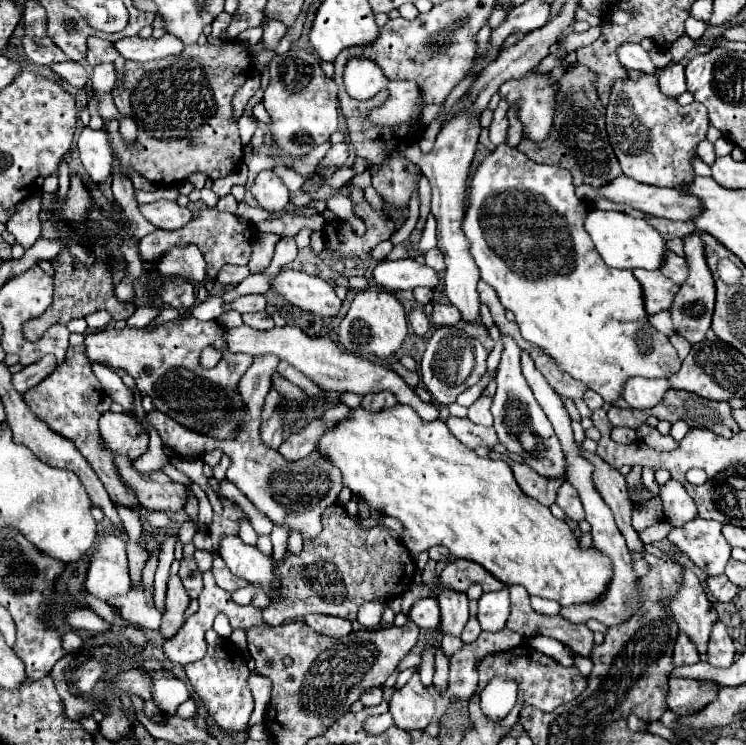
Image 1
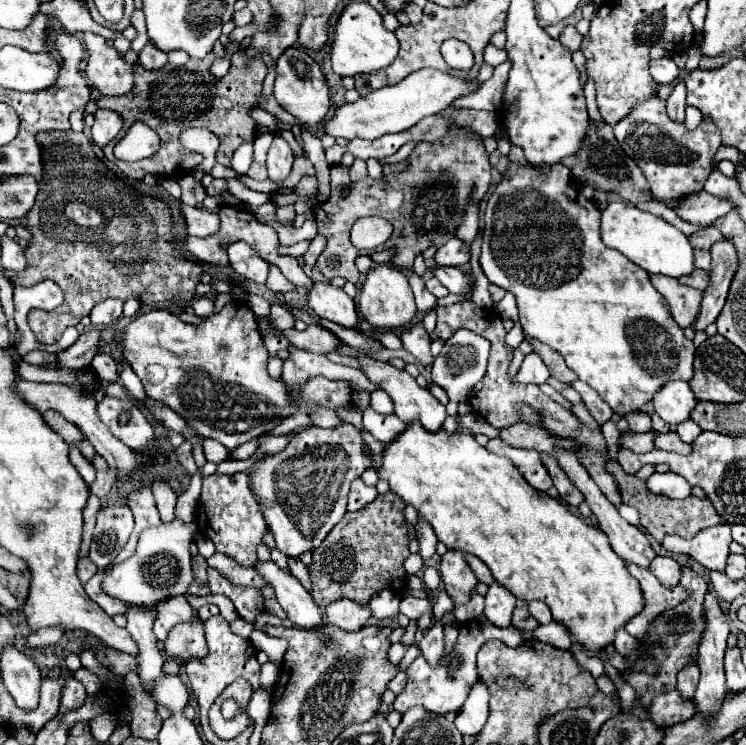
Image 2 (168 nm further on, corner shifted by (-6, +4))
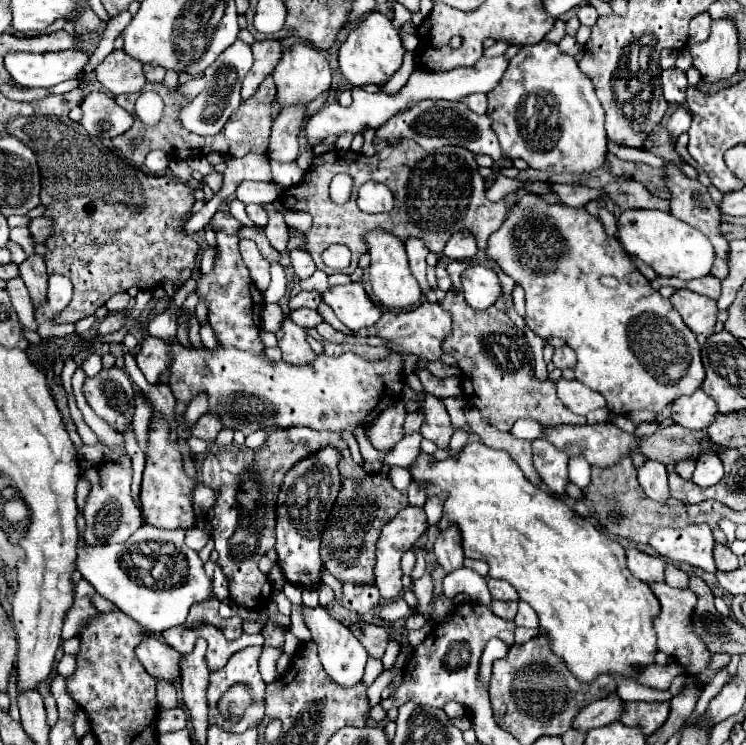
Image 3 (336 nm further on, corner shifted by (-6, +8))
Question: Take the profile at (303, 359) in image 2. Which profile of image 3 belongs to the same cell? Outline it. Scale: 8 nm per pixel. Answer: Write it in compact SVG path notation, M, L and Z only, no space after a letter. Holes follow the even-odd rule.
M284 320L280 334L276 334L278 346L282 350L282 360L288 364L310 364L316 360L316 352L306 342L306 332L302 326Z

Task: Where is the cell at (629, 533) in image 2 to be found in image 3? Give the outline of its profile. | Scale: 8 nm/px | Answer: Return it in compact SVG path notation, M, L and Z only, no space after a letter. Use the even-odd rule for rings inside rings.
M626 548L626 566L642 582L662 582L666 560L660 556L650 556L638 548Z

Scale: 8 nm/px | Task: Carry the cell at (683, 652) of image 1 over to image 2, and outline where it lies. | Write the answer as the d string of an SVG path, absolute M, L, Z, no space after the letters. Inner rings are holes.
M696 664L686 666L686 668L678 674L678 686L676 686L676 690L680 692L680 696L682 696L684 700L692 700L692 698L694 698L698 678L700 678L700 670L698 670Z

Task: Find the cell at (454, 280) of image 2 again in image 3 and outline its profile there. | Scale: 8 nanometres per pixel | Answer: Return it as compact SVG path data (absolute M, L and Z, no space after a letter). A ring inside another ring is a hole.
M480 264L468 266L462 272L462 288L464 288L466 302L476 310L490 308L502 292L496 272Z

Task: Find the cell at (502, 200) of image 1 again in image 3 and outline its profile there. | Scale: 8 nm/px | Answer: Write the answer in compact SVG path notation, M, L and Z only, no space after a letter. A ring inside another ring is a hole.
M526 194L526 196L522 196L520 202L510 206L508 216L506 216L504 224L500 226L500 230L496 230L488 238L488 246L486 246L484 254L486 254L486 260L490 262L492 268L500 268L504 274L508 274L516 284L520 284L524 288L524 292L526 292L526 316L524 316L524 320L530 326L530 330L540 338L558 336L558 338L566 340L566 344L578 356L578 364L574 368L576 380L582 382L584 386L588 386L590 390L600 392L606 398L606 406L610 408L610 412L614 412L614 414L630 414L634 410L662 412L664 406L674 402L676 398L680 398L680 394L692 394L696 388L700 388L700 382L704 380L704 368L702 368L702 360L700 360L700 346L696 342L696 334L692 334L692 330L688 330L688 326L684 324L680 314L674 310L670 300L662 298L652 288L652 284L640 274L634 260L628 254L624 254L624 250L620 248L618 240L614 236L606 234L602 220L588 214L586 208L572 208L572 206L562 204L562 202L550 204L544 198L540 198L538 194Z

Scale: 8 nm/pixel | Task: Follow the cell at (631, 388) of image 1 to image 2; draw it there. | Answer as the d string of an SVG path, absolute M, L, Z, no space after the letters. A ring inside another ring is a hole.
M672 380L668 382L652 400L656 414L668 424L680 424L690 420L690 414L696 406L696 396L688 382Z

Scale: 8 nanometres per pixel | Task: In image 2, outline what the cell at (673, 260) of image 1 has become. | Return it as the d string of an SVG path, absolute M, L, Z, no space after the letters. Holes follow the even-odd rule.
M694 270L690 276L682 276L678 278L680 284L686 284L686 286L692 286L692 288L698 288L698 290L706 290L708 288L708 282L710 282L710 276L706 270Z

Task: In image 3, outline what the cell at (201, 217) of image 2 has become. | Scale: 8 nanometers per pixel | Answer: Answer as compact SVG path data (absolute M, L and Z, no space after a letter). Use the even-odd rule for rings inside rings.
M218 210L214 216L212 216L212 220L210 220L210 226L212 226L212 230L214 232L226 232L226 234L236 234L236 230L240 230L240 222L236 220L236 218L232 218L230 214L226 214L226 212L222 212L222 210Z

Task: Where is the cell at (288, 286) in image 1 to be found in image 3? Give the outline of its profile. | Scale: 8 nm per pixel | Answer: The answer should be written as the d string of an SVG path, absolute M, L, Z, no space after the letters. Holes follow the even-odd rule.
M360 282L332 286L322 294L322 300L334 310L338 320L344 322L352 332L372 326L382 316L382 312L372 304Z

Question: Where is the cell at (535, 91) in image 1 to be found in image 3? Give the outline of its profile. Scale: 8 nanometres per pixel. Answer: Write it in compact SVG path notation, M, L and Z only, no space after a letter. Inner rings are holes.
M542 40L518 50L500 84L488 94L488 116L492 118L492 128L498 134L504 154L508 154L512 160L522 158L528 166L547 172L553 183L565 183L569 177L596 170L604 164L604 154L608 150L604 110L594 94L592 80L582 74L574 56L564 54L554 42Z

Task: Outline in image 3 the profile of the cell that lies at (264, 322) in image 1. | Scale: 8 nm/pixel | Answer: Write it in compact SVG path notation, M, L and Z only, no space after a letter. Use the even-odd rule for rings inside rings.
M298 308L298 310L290 310L286 314L286 318L290 318L292 322L296 322L302 328L314 328L316 324L322 322L322 316L316 310L308 310L308 308Z

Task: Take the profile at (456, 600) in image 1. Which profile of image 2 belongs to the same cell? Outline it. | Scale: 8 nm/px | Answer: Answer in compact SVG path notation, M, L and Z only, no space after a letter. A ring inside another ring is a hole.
M448 550L440 556L440 576L454 604L466 604L472 588L478 584L476 574L472 574L472 568L466 562L466 554L458 550Z

